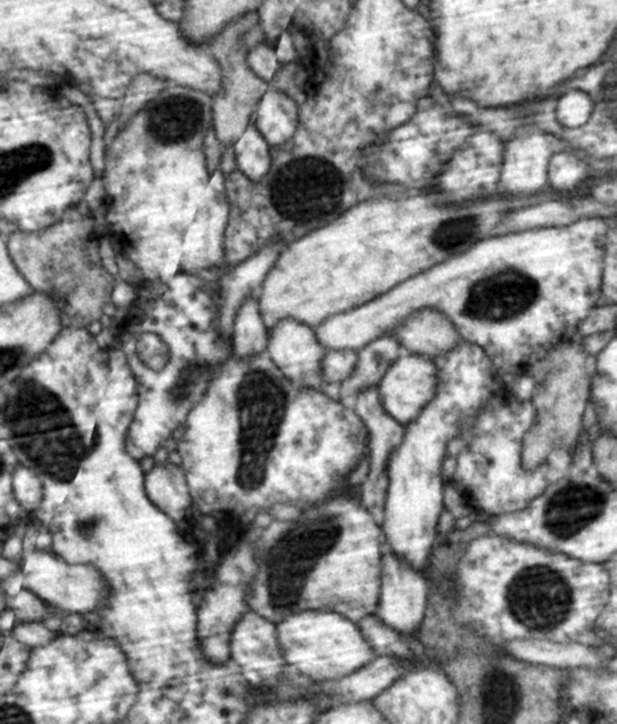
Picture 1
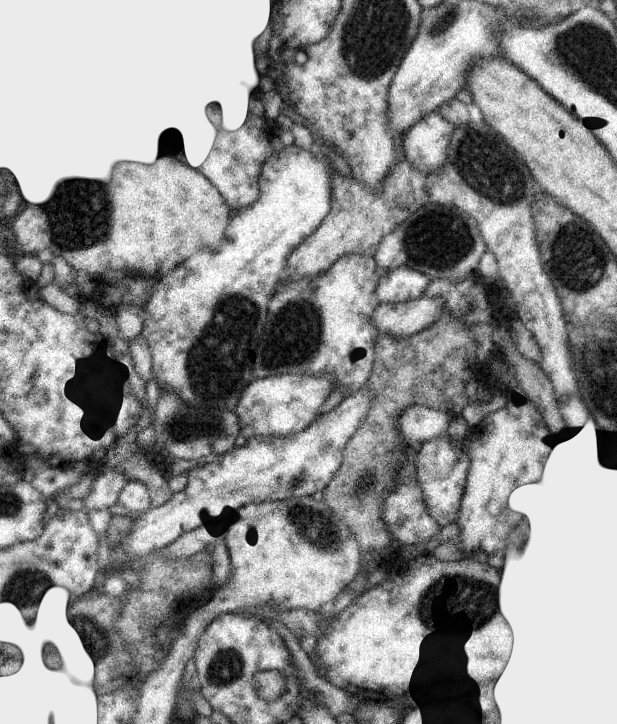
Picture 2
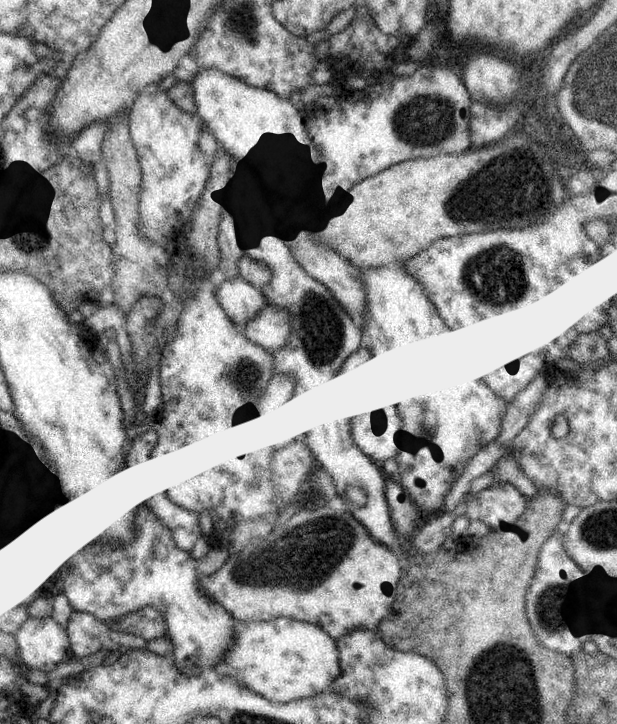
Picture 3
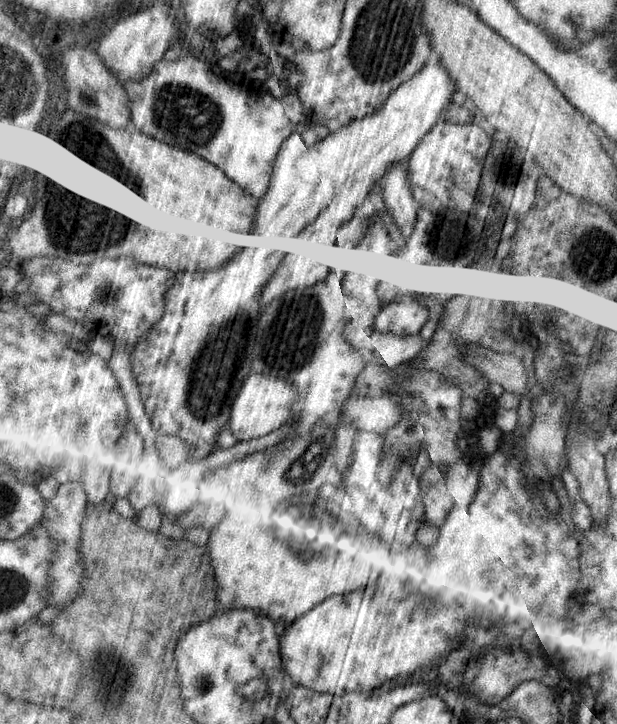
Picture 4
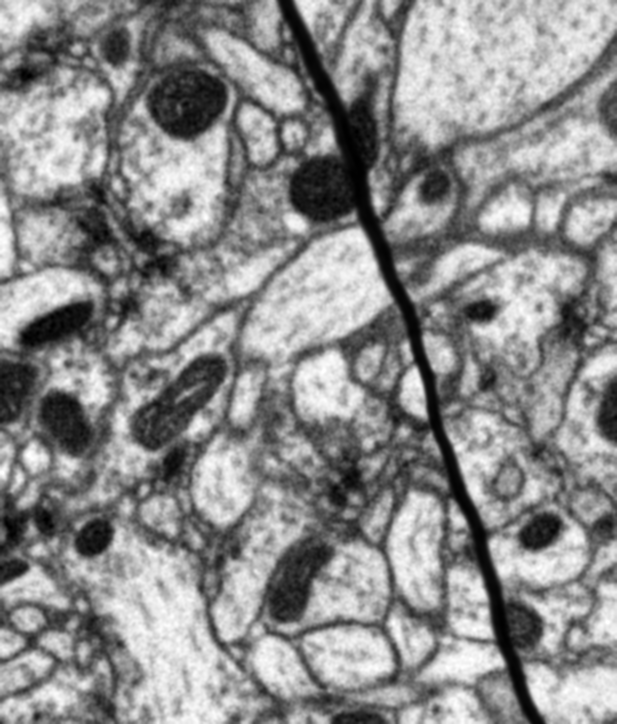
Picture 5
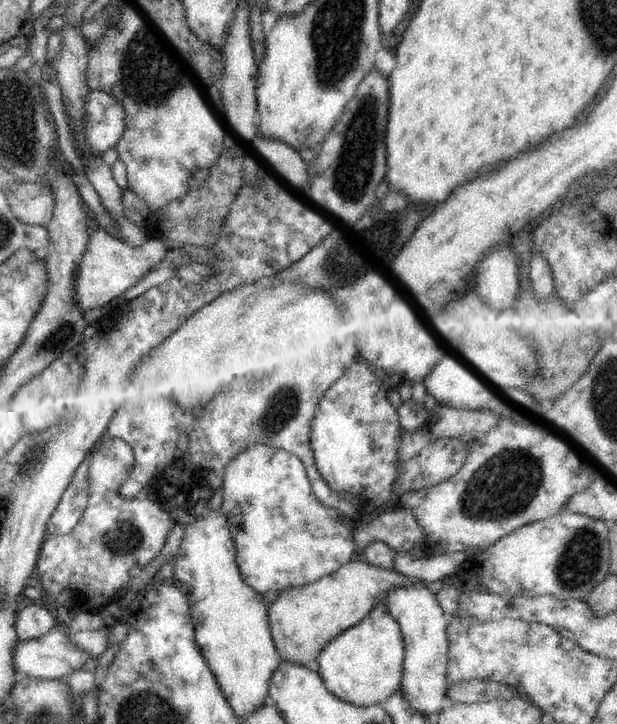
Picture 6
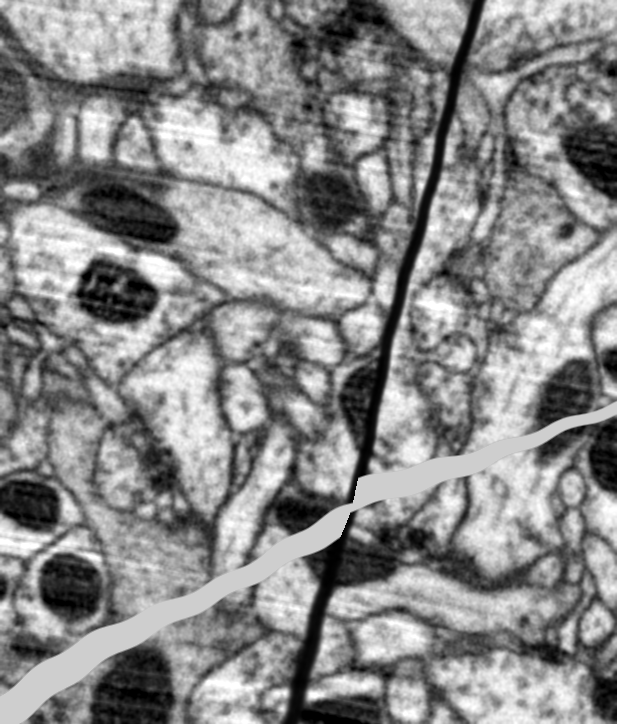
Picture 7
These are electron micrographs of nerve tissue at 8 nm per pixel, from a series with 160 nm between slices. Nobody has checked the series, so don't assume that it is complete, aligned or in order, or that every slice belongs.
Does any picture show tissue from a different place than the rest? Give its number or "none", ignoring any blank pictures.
none

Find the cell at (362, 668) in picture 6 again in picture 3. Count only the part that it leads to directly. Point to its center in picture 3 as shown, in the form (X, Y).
(283, 660)

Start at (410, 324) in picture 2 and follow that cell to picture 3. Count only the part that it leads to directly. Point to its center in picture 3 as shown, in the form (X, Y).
(270, 328)

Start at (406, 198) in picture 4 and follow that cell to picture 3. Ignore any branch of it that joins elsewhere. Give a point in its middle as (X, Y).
(230, 250)

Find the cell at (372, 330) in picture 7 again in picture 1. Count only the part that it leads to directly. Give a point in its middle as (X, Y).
(291, 345)

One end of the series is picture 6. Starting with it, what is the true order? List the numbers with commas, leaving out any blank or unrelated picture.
6, 5, 1, 7, 3, 4, 2

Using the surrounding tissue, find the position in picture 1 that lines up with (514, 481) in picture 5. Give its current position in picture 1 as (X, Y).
(537, 464)

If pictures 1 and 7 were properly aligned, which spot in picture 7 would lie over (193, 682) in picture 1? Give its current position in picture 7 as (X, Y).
(422, 701)

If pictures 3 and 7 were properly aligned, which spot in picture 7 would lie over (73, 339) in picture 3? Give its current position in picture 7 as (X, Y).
(524, 340)

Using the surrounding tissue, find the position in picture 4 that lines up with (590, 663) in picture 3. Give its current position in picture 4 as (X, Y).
(20, 647)

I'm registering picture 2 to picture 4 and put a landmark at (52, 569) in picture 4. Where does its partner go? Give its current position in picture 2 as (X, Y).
(67, 570)

